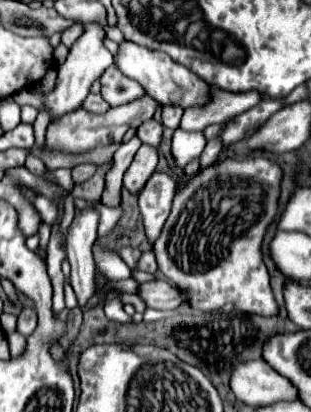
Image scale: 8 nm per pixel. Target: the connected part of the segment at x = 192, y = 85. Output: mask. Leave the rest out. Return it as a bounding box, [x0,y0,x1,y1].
[115,41,211,109]

